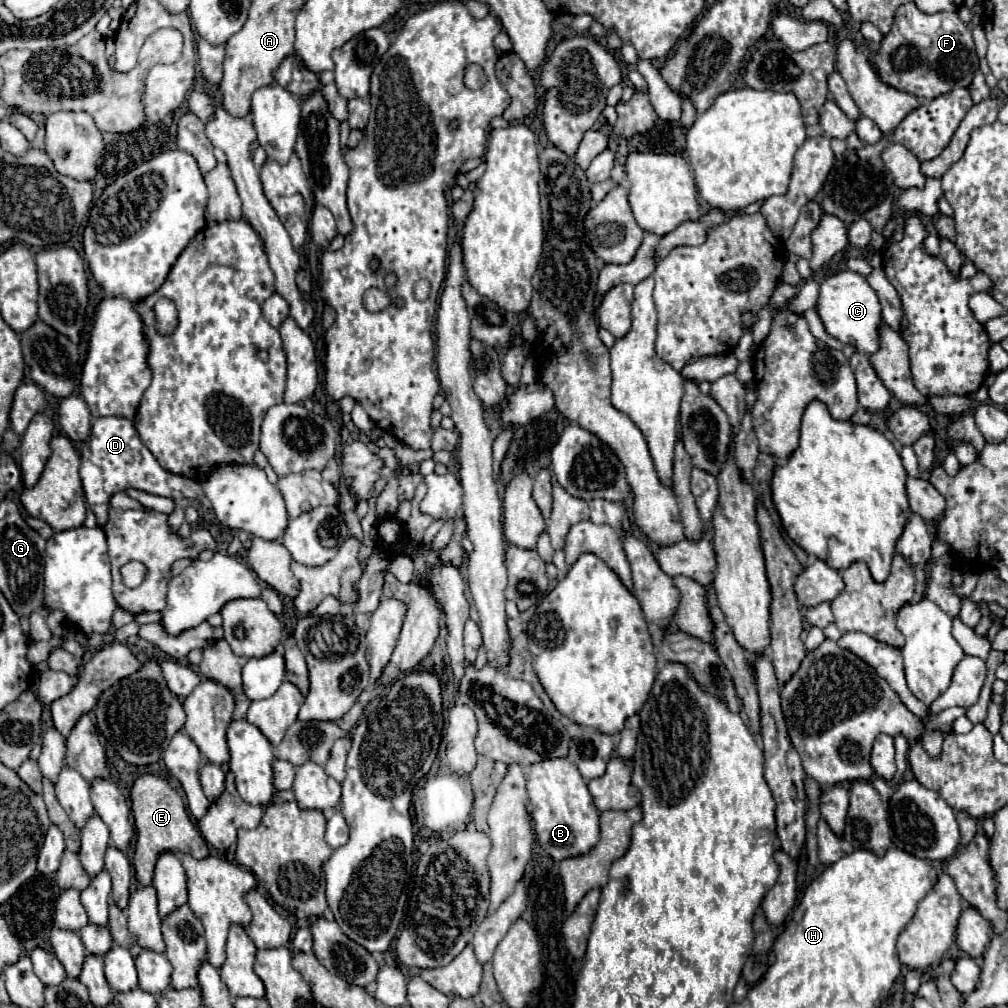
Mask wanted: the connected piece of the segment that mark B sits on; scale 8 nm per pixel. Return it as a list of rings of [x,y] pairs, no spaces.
[[[552,758],[532,764],[526,790],[538,842],[554,860],[588,854],[598,844],[600,812],[592,804],[592,794],[588,792],[586,780],[568,758]]]

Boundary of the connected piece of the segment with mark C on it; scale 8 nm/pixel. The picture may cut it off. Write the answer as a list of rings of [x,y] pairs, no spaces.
[[[844,270],[834,274],[820,284],[820,300],[816,304],[818,314],[826,326],[826,332],[838,338],[842,344],[854,346],[858,352],[874,354],[880,348],[880,328],[884,326],[882,320],[882,306],[878,294],[870,288],[864,276]]]

